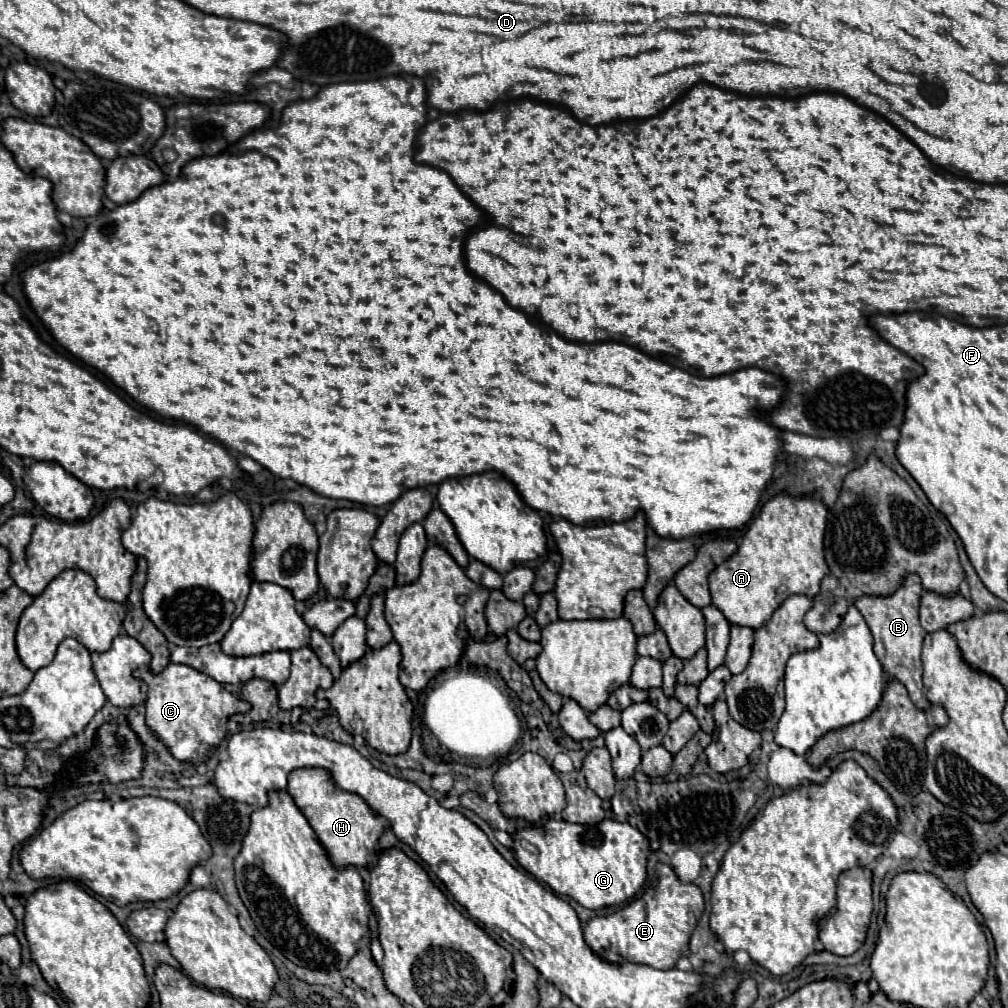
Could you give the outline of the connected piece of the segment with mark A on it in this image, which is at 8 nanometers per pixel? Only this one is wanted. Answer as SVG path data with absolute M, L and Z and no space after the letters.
M773 497L747 527L737 553L709 575L713 607L717 607L731 625L755 631L771 619L773 611L789 595L815 597L823 577L829 573L823 553L825 519L825 505L813 497Z

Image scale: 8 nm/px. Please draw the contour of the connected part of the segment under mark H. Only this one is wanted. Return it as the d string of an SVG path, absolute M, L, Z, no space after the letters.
M297 769L289 773L289 779L291 779L291 791L287 785L287 793L291 793L295 805L307 817L309 825L317 833L333 865L341 869L349 865L369 867L377 841L381 833L387 829L387 819L373 813L373 809L359 795L337 789L331 783L329 773L323 769Z

